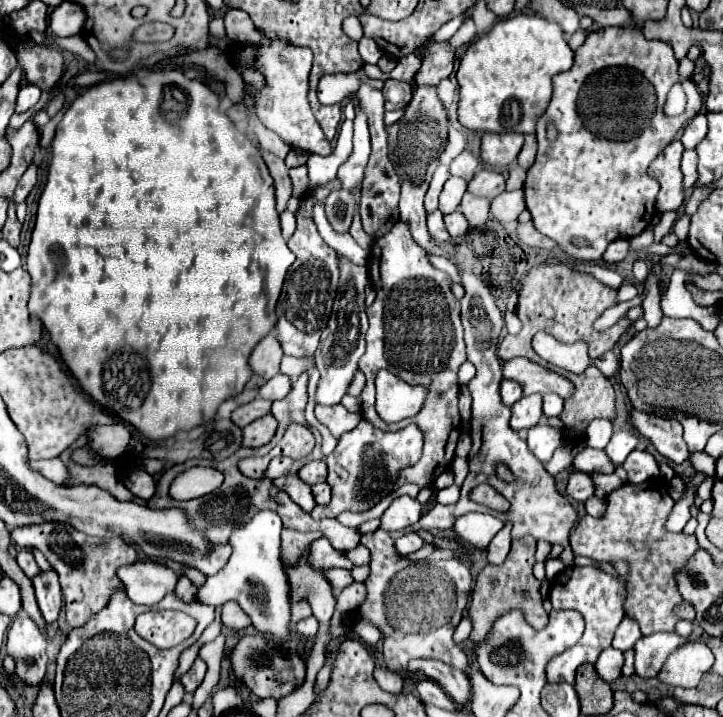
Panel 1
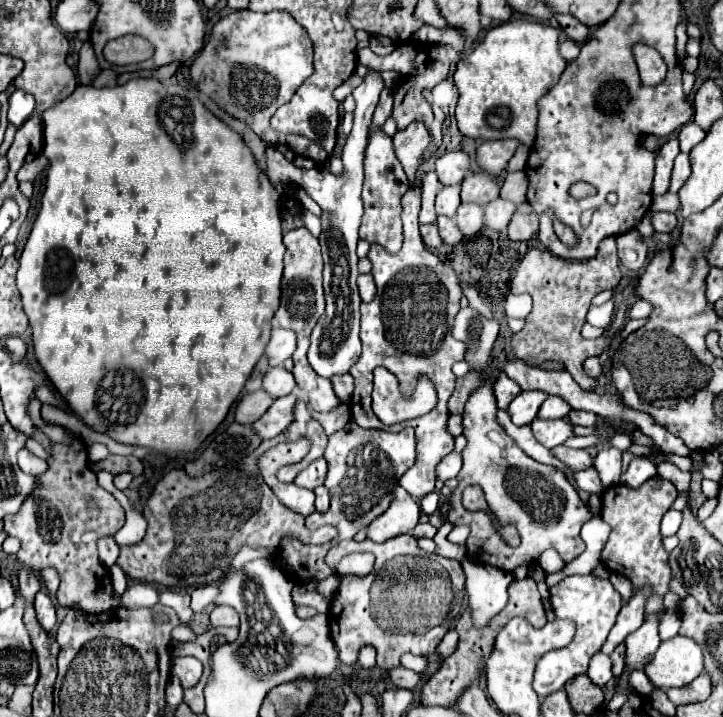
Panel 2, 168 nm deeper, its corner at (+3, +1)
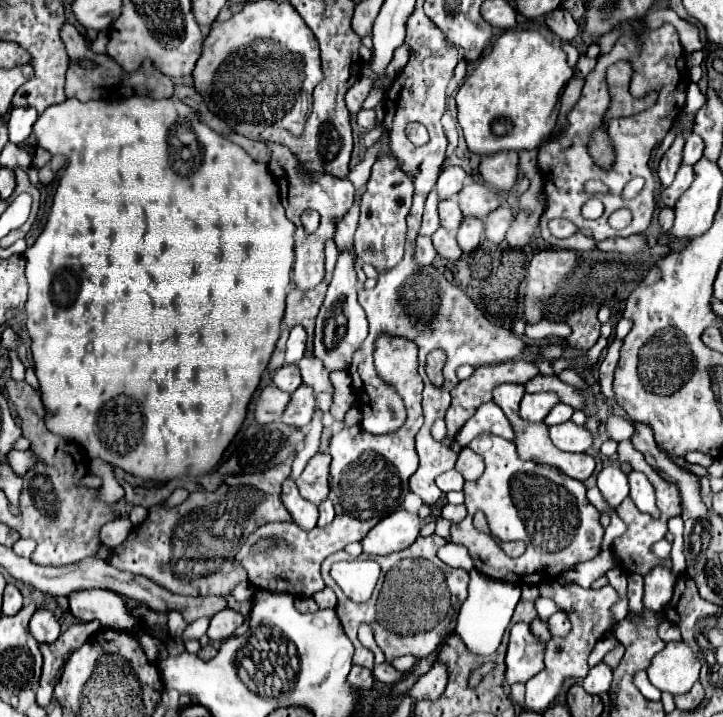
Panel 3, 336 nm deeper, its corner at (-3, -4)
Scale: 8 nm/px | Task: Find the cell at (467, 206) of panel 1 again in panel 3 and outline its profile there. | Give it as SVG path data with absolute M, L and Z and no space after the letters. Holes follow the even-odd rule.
M466 217L456 233L456 241L460 245L460 249L464 253L472 251L478 247L480 239L482 239L482 229L484 229L484 223L480 219L474 219L474 217Z

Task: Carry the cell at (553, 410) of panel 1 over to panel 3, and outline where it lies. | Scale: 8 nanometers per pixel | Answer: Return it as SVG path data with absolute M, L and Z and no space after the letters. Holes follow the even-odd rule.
M558 403L548 415L546 415L546 425L560 425L560 423L566 423L570 417L572 417L572 413L574 413L574 409L570 407L570 405L566 405L566 403Z

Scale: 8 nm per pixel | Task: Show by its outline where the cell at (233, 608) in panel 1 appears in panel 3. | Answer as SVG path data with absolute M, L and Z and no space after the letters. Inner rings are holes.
M224 609L220 613L216 613L212 619L210 619L210 627L206 631L208 639L210 641L224 641L228 637L234 635L234 631L244 623L244 617L234 611L234 609Z

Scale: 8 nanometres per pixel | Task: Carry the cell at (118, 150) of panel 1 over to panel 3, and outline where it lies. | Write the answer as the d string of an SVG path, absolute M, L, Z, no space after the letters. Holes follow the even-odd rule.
M130 97L130 99L122 99L122 101L78 101L78 99L66 99L64 103L58 105L50 105L34 123L34 139L40 147L44 147L46 151L50 151L52 155L64 155L68 159L68 165L64 169L64 175L60 177L56 195L54 195L54 203L46 221L46 227L42 229L40 237L36 239L36 243L26 249L26 279L30 285L28 291L28 301L26 301L26 329L30 333L30 349L32 349L32 361L34 361L34 371L40 383L40 393L42 393L42 403L46 409L44 415L44 423L46 427L54 433L60 435L68 441L74 441L78 445L82 445L88 453L88 457L96 457L102 459L114 467L124 469L126 473L140 477L144 481L160 481L166 483L170 479L176 477L198 477L204 473L210 473L222 459L222 453L226 451L226 447L232 443L232 439L236 437L236 433L240 431L244 419L246 419L246 411L248 411L248 403L254 395L254 391L258 389L262 371L268 367L270 355L276 347L276 341L280 337L280 323L284 317L284 307L286 307L286 291L288 291L288 283L290 283L290 271L294 265L294 223L286 217L284 207L280 203L280 193L278 193L278 185L274 183L268 167L264 163L254 161L242 147L234 145L232 141L228 141L226 137L218 135L216 131L212 131L208 125L196 121L194 111L184 105L184 103L174 103L172 99L162 99L162 101L154 101L148 97Z

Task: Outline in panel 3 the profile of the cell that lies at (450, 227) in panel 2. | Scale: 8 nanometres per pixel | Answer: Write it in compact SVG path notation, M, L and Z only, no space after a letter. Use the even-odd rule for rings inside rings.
M438 229L436 233L432 233L432 245L434 249L438 251L440 257L448 259L448 261L456 261L460 259L462 251L458 249L458 243L456 243L456 237L452 233L446 233L446 229Z

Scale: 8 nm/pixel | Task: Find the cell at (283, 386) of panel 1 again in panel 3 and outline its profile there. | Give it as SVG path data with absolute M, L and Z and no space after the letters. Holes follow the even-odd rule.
M282 365L274 375L274 385L280 387L282 391L294 393L302 385L300 369L296 365Z

